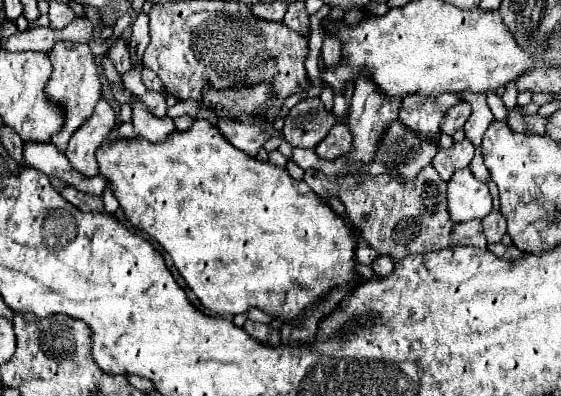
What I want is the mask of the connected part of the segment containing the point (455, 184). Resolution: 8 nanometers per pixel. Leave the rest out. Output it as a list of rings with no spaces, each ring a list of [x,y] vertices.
[[[468,168],[458,170],[448,182],[448,212],[454,222],[482,220],[492,212],[492,196],[486,184],[474,178]]]

